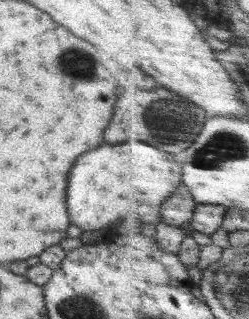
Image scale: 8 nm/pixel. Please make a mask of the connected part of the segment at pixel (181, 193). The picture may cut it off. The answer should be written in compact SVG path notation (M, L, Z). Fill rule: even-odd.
M183 183L183 185L179 186L177 194L173 194L163 204L162 222L178 227L185 226L187 222L192 224L198 206L199 202L195 198L195 195Z

